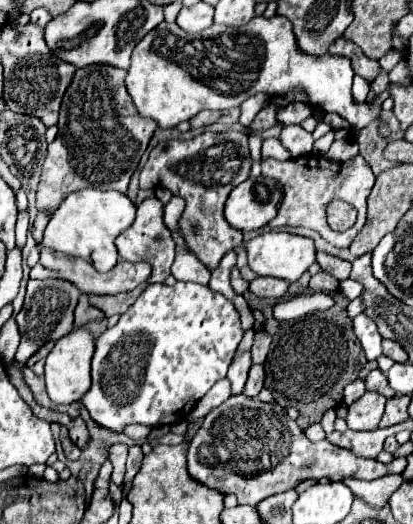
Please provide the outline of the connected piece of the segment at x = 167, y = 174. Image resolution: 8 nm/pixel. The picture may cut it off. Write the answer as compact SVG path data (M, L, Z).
M204 132L188 140L164 140L154 146L140 172L140 188L164 186L186 200L186 212L178 220L186 248L210 270L218 268L222 256L242 242L242 232L224 220L224 204L234 186L250 176L252 158L244 132Z

